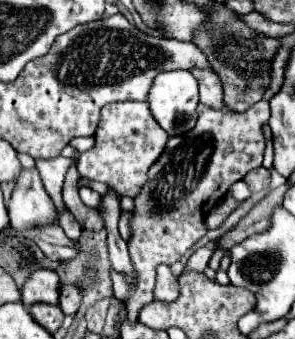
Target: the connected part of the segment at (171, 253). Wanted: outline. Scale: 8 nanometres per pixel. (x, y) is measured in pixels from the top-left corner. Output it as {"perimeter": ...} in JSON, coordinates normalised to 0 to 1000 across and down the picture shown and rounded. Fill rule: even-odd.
{"perimeter":[[[902,295],[868,301],[827,336],[800,336],[773,319],[725,324],[678,307],[671,336],[658,383],[569,413],[563,442],[502,501],[495,549],[454,584],[454,690],[434,714],[434,737],[461,791],[461,844],[434,844],[427,820],[380,796],[386,879],[427,891],[447,950],[468,938],[475,909],[522,885],[529,785],[610,767],[631,737],[705,684],[698,631],[773,572],[780,549],[820,531],[847,501],[888,490],[902,437],[895,372],[915,354],[915,313]]]}

